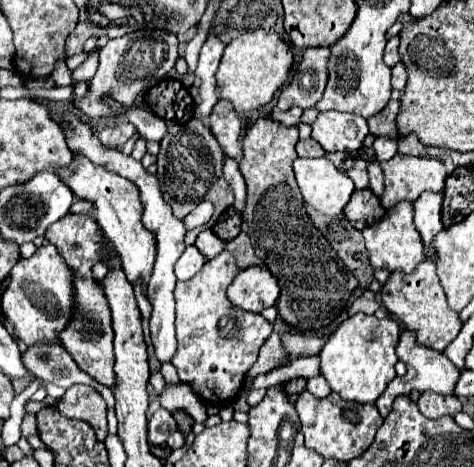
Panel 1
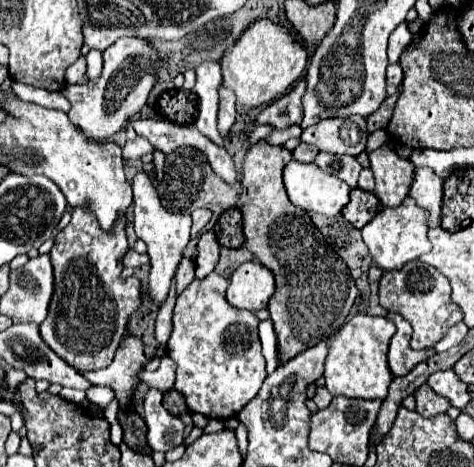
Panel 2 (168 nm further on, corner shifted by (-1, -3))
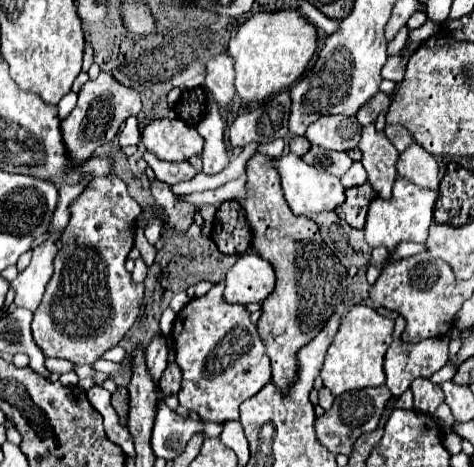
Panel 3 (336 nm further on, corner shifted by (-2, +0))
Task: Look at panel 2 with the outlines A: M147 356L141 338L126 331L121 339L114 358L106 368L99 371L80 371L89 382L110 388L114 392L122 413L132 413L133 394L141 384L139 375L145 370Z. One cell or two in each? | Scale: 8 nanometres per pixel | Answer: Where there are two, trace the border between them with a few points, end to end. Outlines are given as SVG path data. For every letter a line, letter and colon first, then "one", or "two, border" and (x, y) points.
A: one

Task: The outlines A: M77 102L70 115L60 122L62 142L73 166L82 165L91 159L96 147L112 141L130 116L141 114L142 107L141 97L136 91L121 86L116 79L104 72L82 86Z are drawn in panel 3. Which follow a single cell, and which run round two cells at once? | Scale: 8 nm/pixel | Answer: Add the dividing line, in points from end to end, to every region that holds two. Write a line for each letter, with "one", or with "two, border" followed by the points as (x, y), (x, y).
A: one

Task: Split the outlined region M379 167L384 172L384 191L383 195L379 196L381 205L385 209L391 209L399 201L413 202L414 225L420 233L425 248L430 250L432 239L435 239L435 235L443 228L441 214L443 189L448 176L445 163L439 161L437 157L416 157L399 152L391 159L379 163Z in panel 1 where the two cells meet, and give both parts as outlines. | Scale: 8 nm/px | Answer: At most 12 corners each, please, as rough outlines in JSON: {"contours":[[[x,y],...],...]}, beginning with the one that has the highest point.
{"contours":[[[400,152],[379,163],[385,209],[443,192],[448,169],[439,158]],[[441,191],[413,202],[413,222],[427,250],[443,228]]]}

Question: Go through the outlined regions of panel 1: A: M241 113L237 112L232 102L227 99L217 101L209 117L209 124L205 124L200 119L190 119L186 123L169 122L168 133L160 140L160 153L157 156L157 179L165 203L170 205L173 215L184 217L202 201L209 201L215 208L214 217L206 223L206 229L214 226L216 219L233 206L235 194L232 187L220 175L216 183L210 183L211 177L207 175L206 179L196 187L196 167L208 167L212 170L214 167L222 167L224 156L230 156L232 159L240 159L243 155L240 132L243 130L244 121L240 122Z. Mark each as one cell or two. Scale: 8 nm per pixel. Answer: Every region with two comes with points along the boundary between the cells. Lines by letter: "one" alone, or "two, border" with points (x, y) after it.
A: two, border (208, 125), (216, 140), (224, 155)

